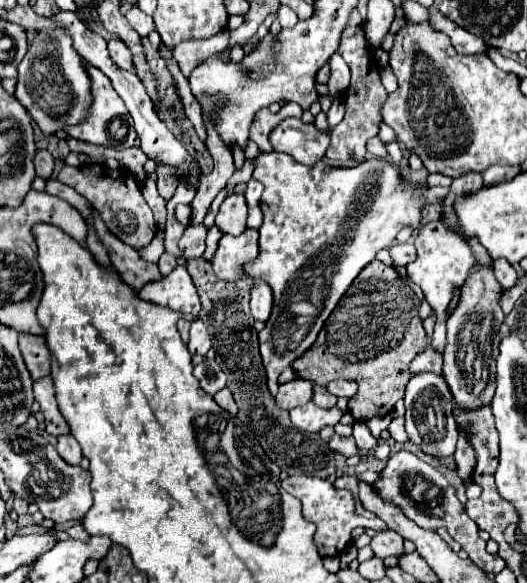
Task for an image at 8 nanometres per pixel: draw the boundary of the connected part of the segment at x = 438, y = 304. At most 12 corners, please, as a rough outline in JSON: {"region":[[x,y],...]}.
{"region":[[441,219],[421,225],[407,279],[437,311],[433,347],[445,347],[445,311],[475,265]]}

